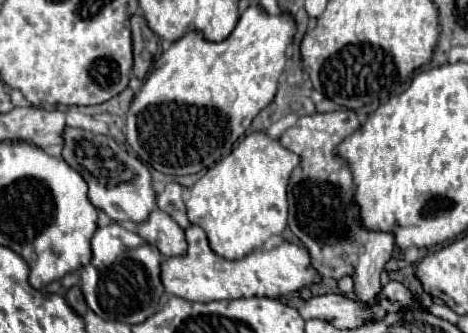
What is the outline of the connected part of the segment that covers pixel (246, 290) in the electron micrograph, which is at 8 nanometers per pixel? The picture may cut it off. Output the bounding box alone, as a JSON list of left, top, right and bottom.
[160,225,320,301]

